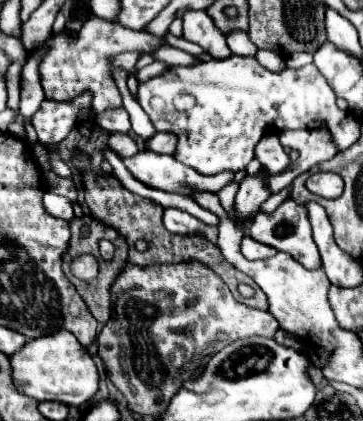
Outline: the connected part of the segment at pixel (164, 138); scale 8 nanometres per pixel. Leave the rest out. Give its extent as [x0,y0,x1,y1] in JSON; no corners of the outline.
[145,132,176,155]

